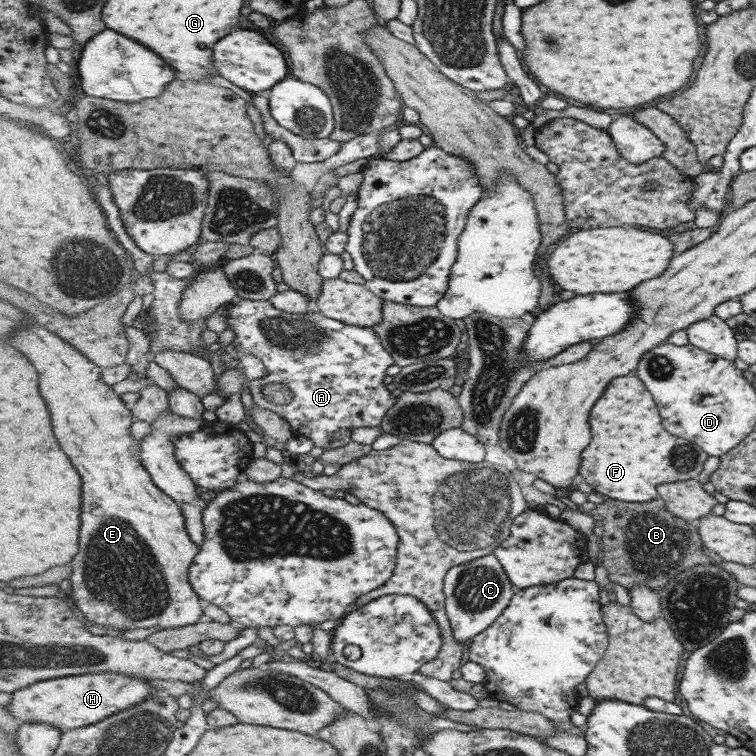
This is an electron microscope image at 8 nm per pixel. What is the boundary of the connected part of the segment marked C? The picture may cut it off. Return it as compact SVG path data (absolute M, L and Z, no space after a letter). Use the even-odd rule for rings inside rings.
M494 553L472 561L467 565L456 566L455 569L452 569L446 575L445 582L446 612L450 616L451 628L453 628L455 639L464 643L469 643L474 636L491 627L509 607L513 596L520 592L520 589L511 583L504 566L501 565Z

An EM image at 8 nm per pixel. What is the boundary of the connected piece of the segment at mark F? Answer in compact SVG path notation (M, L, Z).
M629 374L611 380L607 394L591 410L591 438L593 442L585 448L583 464L579 475L596 492L609 499L625 502L651 502L660 498L657 486L672 482L688 481L699 478L710 456L699 445L687 439L669 434L663 426L663 418L653 400L653 393L637 374Z

